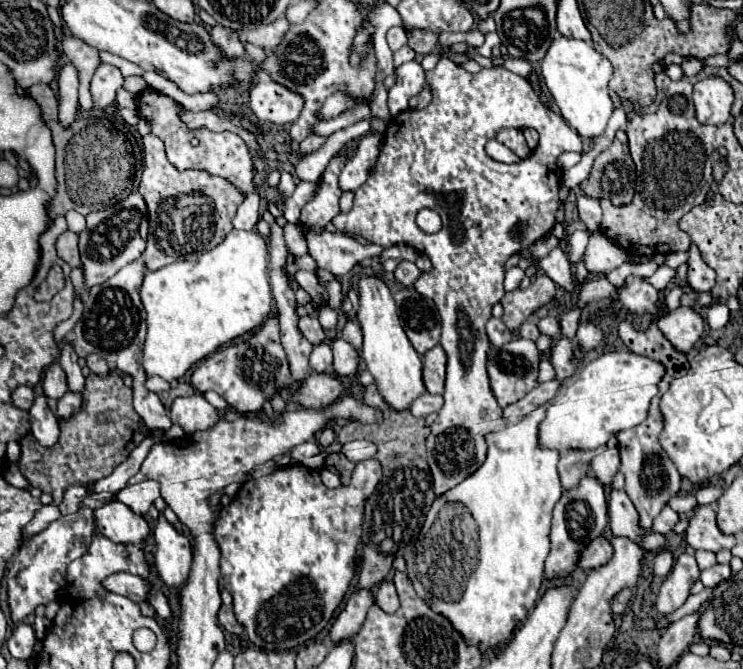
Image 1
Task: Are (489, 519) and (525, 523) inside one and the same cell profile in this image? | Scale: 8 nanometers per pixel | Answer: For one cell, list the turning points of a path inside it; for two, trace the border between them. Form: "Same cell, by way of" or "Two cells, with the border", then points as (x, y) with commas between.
Same cell, by way of (507, 523)

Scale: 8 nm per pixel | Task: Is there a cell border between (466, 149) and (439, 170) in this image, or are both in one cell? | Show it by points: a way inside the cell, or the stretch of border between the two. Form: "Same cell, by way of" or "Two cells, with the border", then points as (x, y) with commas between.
Same cell, by way of (452, 159)

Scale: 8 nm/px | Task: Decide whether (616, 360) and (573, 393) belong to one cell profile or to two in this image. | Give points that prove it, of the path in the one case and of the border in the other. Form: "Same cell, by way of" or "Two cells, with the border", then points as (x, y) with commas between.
Same cell, by way of (597, 385)

